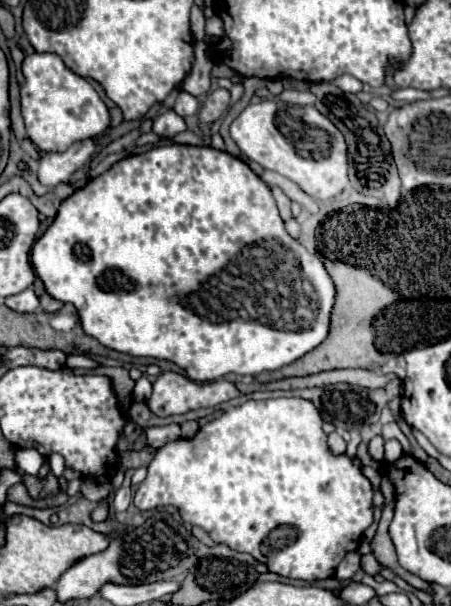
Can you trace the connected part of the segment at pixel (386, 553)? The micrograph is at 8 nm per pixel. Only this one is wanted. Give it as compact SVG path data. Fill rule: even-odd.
M393 502L383 508L383 516L381 516L379 528L377 528L377 532L375 532L373 540L371 540L371 550L373 550L373 554L375 554L375 558L377 558L377 562L379 562L381 566L391 568L391 570L393 570L397 576L401 576L407 584L425 590L429 584L427 584L425 580L421 580L419 576L411 574L409 570L401 568L399 562L397 562L395 546L393 546L393 542L391 542L391 538L389 538L389 532L387 532L387 528L389 528L389 524L391 524L391 518L393 518Z

